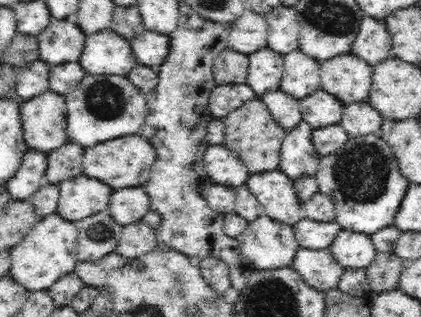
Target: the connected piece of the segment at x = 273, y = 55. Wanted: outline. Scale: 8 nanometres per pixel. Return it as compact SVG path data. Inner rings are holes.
M266 46L250 53L248 58L249 69L246 83L250 85L254 94L260 98L266 92L279 90L283 77L283 55Z

